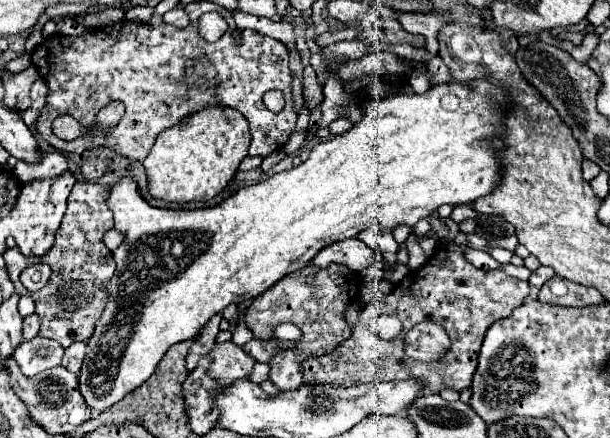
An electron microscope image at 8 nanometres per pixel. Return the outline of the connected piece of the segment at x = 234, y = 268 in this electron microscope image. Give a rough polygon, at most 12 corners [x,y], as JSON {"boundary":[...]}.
{"boundary":[[486,80],[372,102],[298,168],[198,210],[134,176],[80,392],[168,346],[324,246],[502,182]]}

